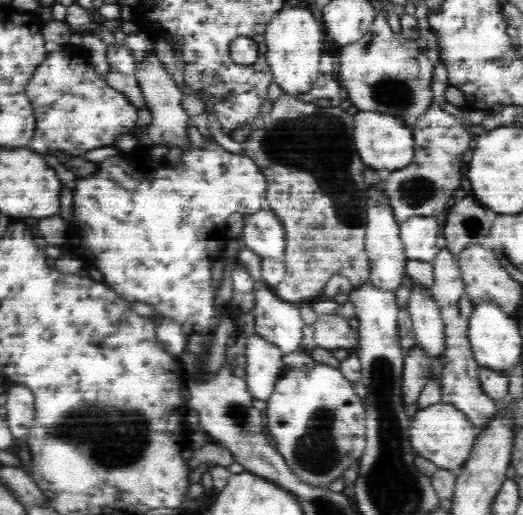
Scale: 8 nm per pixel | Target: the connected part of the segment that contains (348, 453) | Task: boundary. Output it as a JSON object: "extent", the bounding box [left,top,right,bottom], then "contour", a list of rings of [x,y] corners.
{"extent":[265,362,366,488],"contour":[[[315,362],[310,370],[290,367],[287,375],[280,376],[275,384],[275,391],[267,401],[265,420],[269,436],[276,443],[280,456],[285,458],[287,465],[299,477],[299,480],[314,488],[324,488],[324,486],[330,486],[334,480],[338,480],[356,460],[359,460],[366,446],[364,401],[354,393],[353,383],[342,374],[338,367],[318,362]]]}

